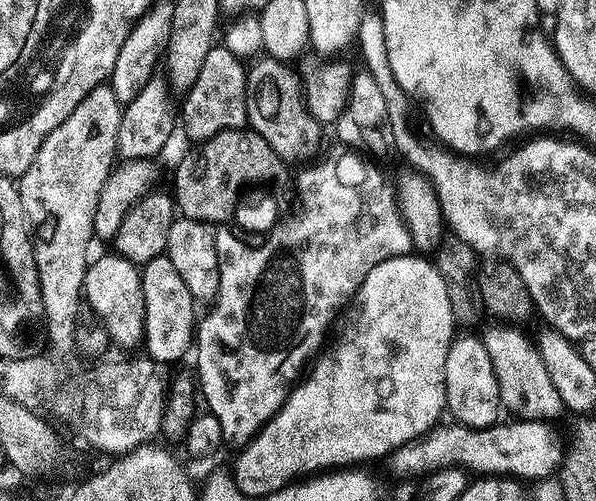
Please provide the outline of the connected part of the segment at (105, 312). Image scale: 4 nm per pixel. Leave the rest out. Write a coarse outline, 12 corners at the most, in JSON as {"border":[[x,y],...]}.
{"border":[[109,253],[84,272],[83,298],[113,344],[141,346],[141,268]]}

